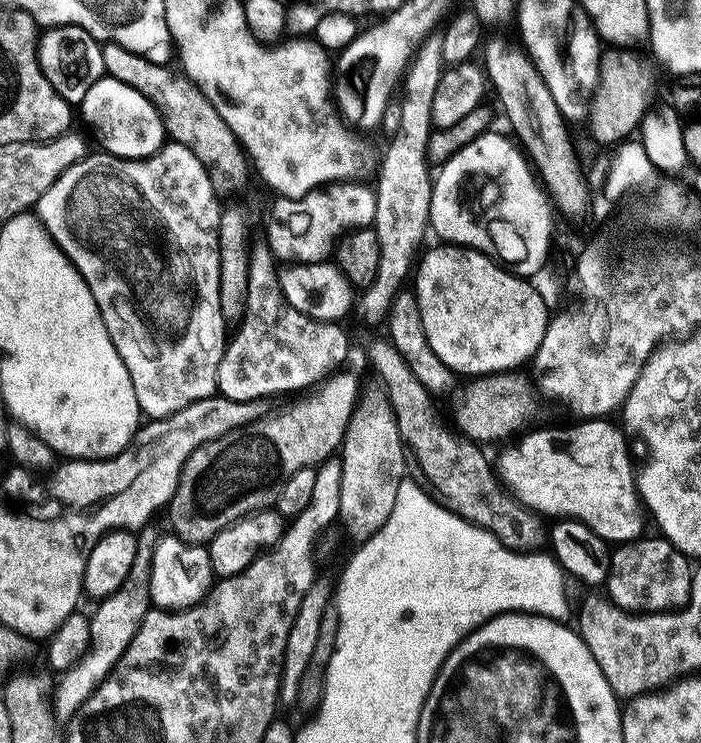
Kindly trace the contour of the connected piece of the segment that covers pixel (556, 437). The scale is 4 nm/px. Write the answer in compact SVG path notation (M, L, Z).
M584 418L569 428L540 428L521 435L517 444L500 456L498 476L503 487L545 518L580 520L609 542L637 539L643 533L645 513L636 491L625 433L612 422L608 418Z

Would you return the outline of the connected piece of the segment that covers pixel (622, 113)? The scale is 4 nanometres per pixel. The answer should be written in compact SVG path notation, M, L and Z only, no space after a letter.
M608 46L600 54L600 77L588 106L586 123L600 144L615 146L639 129L652 100L652 72L636 57L635 51Z

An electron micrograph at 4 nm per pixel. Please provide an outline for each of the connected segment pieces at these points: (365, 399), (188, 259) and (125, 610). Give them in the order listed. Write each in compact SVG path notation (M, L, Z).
M383 387L363 389L357 406L352 411L342 445L342 506L339 523L356 539L363 542L382 527L394 510L394 498L398 498L398 486L406 478L404 472L406 449L400 437L396 414L388 393Z
M175 142L165 143L152 156L144 160L124 160L119 154L112 156L108 152L96 152L85 155L84 159L70 166L57 178L54 186L42 194L36 204L35 213L44 222L44 227L72 264L82 274L86 286L90 286L90 294L94 294L94 302L98 302L98 310L106 322L106 330L110 334L110 342L114 342L114 350L126 362L126 370L130 370L130 382L134 382L134 394L138 398L138 406L145 417L157 420L163 416L174 414L202 398L217 395L218 366L222 362L222 354L226 347L224 327L226 321L220 309L220 255L218 254L218 226L222 211L221 201L216 195L214 186L198 158L186 146Z
M152 526L139 529L136 538L138 554L134 554L134 566L130 566L130 574L126 574L126 582L122 582L122 586L118 586L114 594L105 596L99 601L95 605L96 613L91 613L89 625L92 634L91 647L73 668L69 668L55 681L54 703L57 713L71 714L80 709L82 702L92 694L97 684L112 672L112 668L130 646L134 634L138 634L138 626L142 626L142 618L146 618L146 614L153 607L150 598L150 572L157 541L158 532L155 532Z

